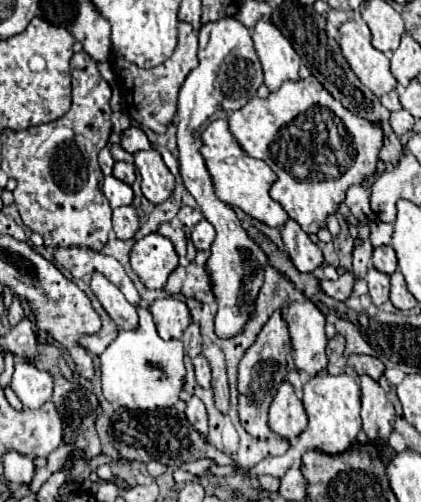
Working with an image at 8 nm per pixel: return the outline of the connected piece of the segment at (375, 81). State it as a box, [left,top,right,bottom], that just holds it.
[341,21,397,97]

